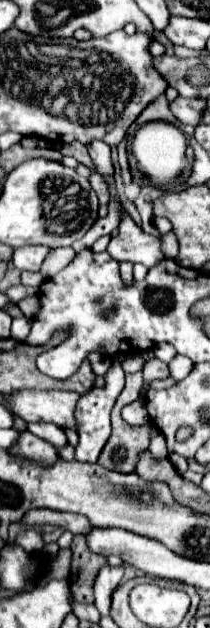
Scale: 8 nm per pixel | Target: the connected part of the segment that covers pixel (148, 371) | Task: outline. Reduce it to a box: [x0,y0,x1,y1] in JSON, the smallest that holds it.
[145,358,169,388]

